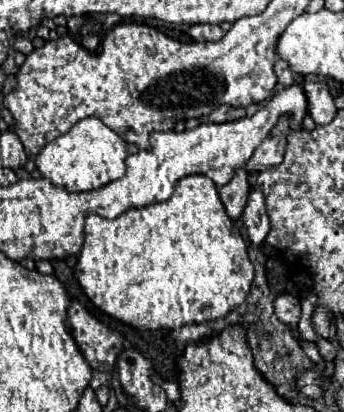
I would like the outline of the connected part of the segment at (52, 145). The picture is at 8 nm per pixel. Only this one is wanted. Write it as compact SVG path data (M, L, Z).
M85 118L79 120L67 134L45 144L35 156L35 166L47 180L51 180L53 186L61 186L67 192L85 192L121 178L125 172L125 158L127 142L99 118Z

